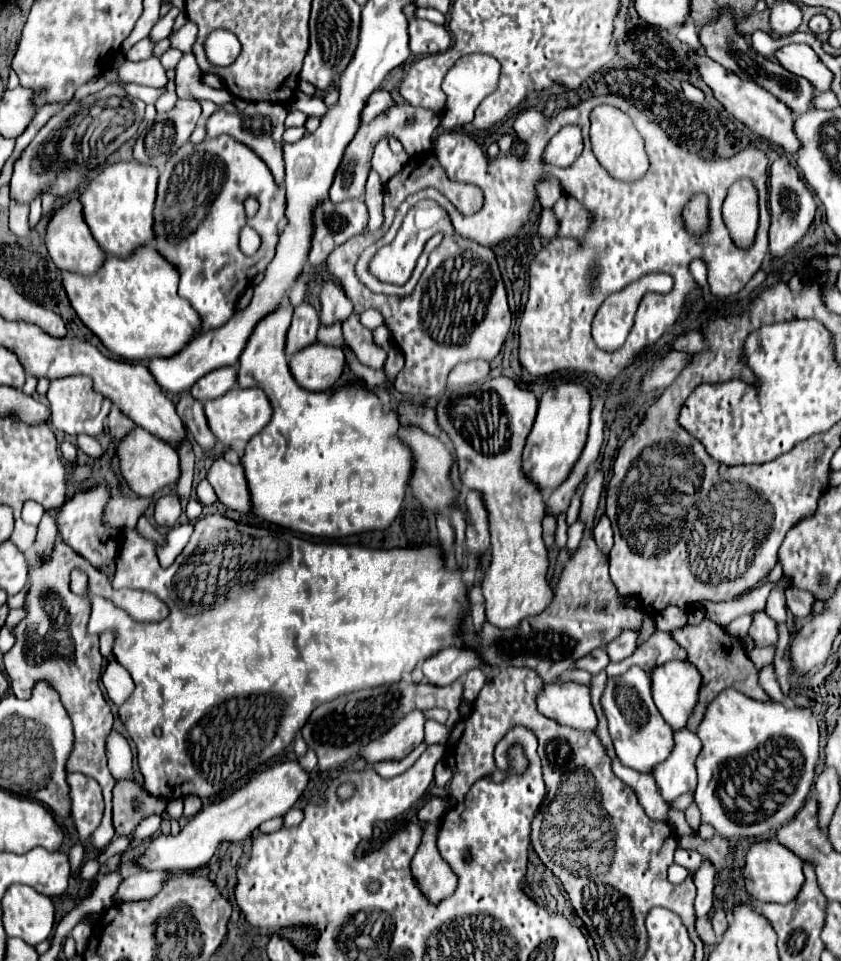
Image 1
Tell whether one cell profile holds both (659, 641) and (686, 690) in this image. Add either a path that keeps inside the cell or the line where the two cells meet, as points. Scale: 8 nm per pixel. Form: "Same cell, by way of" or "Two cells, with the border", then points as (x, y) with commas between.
Two cells, with the border (648, 672), (651, 672), (653, 669), (656, 669), (659, 665), (662, 665), (667, 661), (673, 660), (674, 658), (678, 660), (687, 659)

